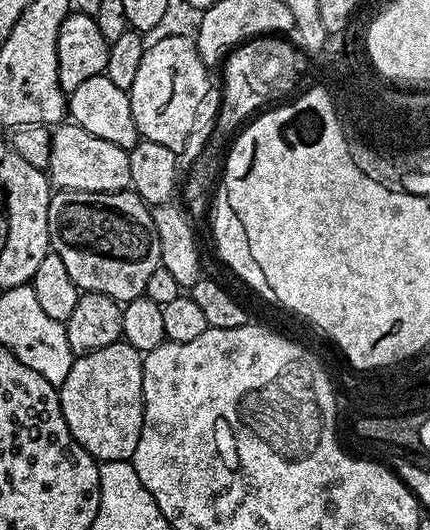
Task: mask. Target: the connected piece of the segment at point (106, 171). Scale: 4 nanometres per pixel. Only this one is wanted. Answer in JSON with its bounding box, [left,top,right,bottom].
[47,121,131,193]

